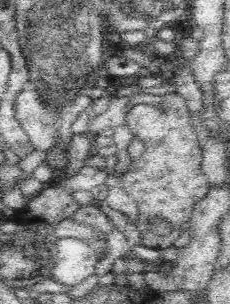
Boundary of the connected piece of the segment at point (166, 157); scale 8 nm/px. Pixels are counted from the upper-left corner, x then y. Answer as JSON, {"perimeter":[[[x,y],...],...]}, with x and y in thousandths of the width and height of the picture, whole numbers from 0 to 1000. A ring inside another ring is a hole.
{"perimeter":[[[765,299],[722,306],[709,316],[704,336],[678,345],[617,339],[574,349],[557,375],[548,375],[548,401],[587,454],[626,467],[630,493],[596,523],[574,530],[552,566],[526,579],[535,595],[530,615],[591,668],[600,704],[587,737],[622,789],[622,809],[730,822],[730,816],[757,813],[757,799],[791,776],[791,763],[809,753],[804,743],[822,730],[835,684],[891,648],[891,638],[917,618],[909,595],[878,569],[878,556],[870,556],[878,539],[870,457],[861,457],[861,438],[852,438],[852,424],[835,411],[835,385],[826,385],[826,359],[809,355],[809,329],[800,316]],[[665,711],[696,711],[752,737],[752,760],[726,780],[700,786],[665,773],[661,760],[652,766],[643,757],[643,724]]]}

